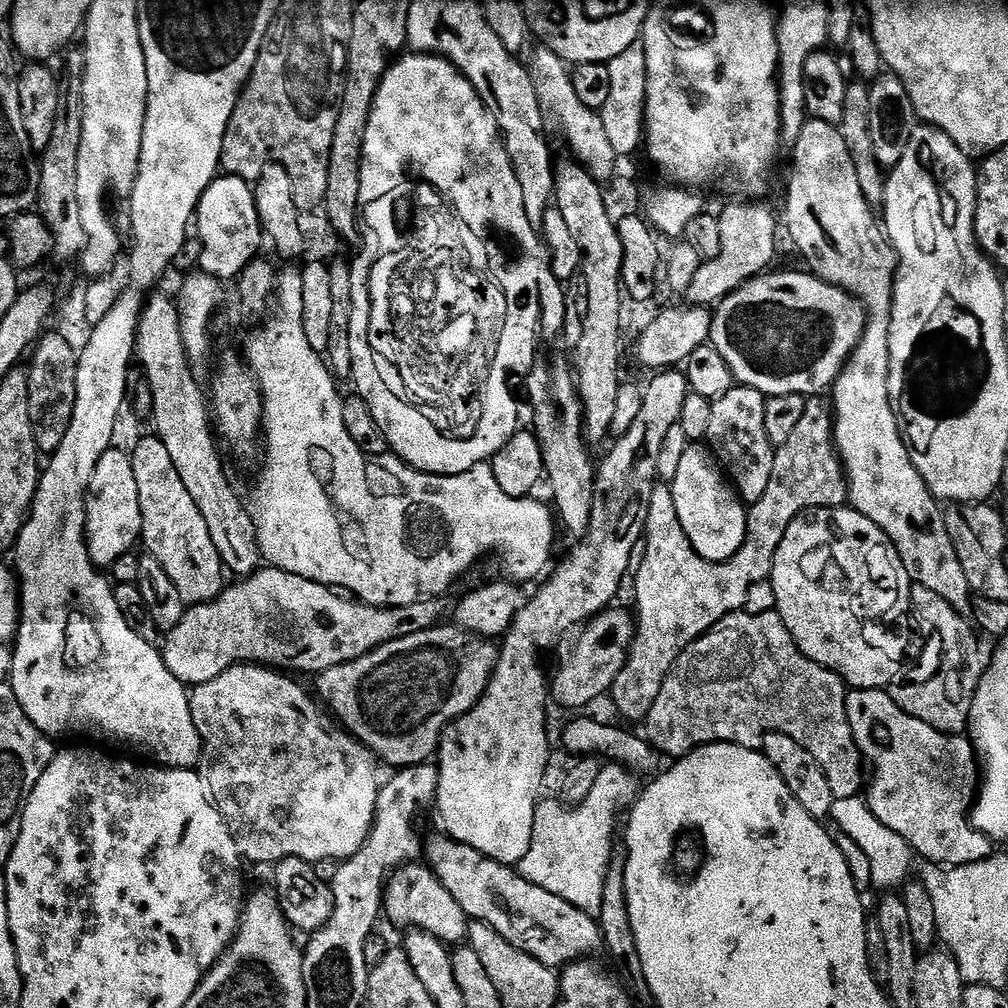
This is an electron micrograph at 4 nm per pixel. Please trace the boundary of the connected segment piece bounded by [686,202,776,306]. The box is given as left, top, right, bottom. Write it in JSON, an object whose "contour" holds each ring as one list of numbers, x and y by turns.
{"contour":[[732,202,724,213,719,213,722,250,718,250,718,258,703,261,698,274,694,274,694,282,690,282,686,293,689,305,715,305,741,288,747,280,753,280,773,267,772,259,776,256,776,216,760,203,764,202]]}

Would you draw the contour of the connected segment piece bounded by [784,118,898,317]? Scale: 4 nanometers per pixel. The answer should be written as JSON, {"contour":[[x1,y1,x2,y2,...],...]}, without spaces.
{"contour":[[805,119,802,130,794,142,792,152,792,177,788,180,788,201,784,212,788,215,788,232,804,260,820,279,856,297,869,313,887,317,892,311,892,285,896,279,896,252,881,225,872,217,873,205,862,198,858,186,858,173,854,171,854,158,846,150,846,138,839,127,830,122]]}

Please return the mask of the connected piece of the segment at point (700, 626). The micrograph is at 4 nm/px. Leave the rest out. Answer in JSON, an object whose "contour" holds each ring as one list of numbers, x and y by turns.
{"contour":[[823,395,807,397,798,426,791,431,790,438,785,444,776,448,774,470,770,474,770,486,766,486,766,494,762,494,760,501,747,509,748,533,742,546,724,563,711,564,692,549,690,538,686,538,686,530,682,530,682,522,678,522,678,510,674,510,671,487,657,486,652,491,643,538,646,559,642,562,642,570,638,570,638,574,634,577,636,636,628,652,628,661,622,666,610,693,625,721,647,721,650,710,658,698,658,690,662,690,662,682,667,678,676,659,722,618,726,618,731,612,741,611,746,602,746,594,750,594,750,586,765,583,771,577,774,554,790,522,794,522,796,516,818,508,842,508,849,503,848,477,844,475,844,466,840,462,840,454,836,450,834,439,834,408,827,399,826,401,824,399]]}

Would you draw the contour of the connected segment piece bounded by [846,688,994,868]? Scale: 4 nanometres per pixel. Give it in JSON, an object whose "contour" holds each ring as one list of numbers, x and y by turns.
{"contour":[[879,688,849,691,846,714,860,755,870,769,870,783,866,788,868,809,882,826,890,826,894,834,906,838,921,861,937,866,957,868,993,855,993,841,972,826,970,813,978,795,978,757,967,735,939,732,926,726,926,722,918,722,918,718,898,707,891,694]]}

